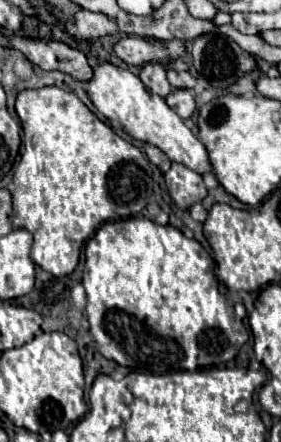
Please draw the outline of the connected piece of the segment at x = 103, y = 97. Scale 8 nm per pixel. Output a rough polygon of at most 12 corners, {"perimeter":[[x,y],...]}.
{"perimeter":[[94,67],[88,95],[170,161],[212,173],[206,147],[132,71]]}

